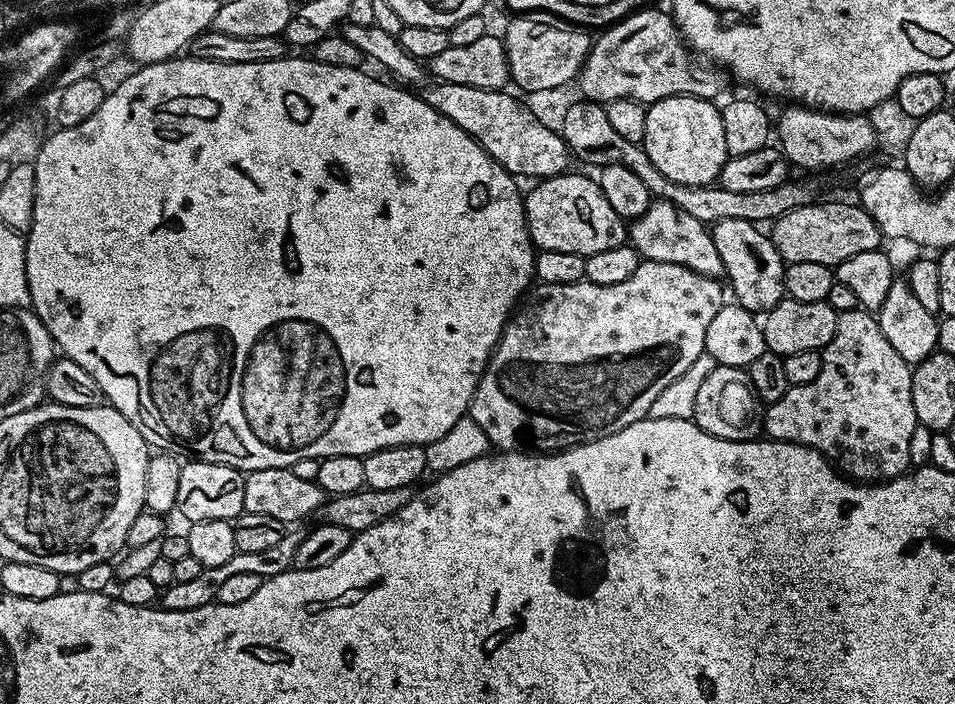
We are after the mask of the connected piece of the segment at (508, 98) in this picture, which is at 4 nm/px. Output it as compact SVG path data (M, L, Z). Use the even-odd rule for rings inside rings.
M436 82L432 85L434 86L428 87L424 92L421 91L421 99L474 137L482 148L513 176L520 174L548 179L551 176L559 176L569 169L570 153L565 146L563 137L553 127L551 129L538 120L534 113L524 108L512 95L507 93L508 91L480 89L446 82Z

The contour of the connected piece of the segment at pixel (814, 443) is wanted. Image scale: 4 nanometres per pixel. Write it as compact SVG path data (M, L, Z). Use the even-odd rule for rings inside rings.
M852 306L849 312L841 311L837 315L836 333L832 341L822 350L822 355L824 358L822 370L818 374L818 378L814 378L814 382L810 382L806 386L791 386L786 394L782 394L782 398L778 398L778 402L767 405L768 413L764 416L763 435L769 440L789 440L791 444L804 444L808 448L815 448L820 455L827 456L845 477L856 482L887 482L903 477L910 468L912 459L910 438L913 437L918 423L912 397L912 368L902 358L902 354L898 354L898 350L894 350L894 346L890 346L890 342L886 342L886 334L882 334L879 319L871 311L859 306Z

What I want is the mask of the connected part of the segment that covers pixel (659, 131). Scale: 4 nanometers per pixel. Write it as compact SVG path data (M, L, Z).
M671 96L665 100L659 100L657 104L647 105L648 113L646 114L646 134L644 135L644 143L642 145L644 152L650 158L650 162L654 162L654 166L658 166L658 170L668 180L672 180L675 184L685 184L691 188L703 188L712 186L717 183L719 172L722 170L725 163L729 159L728 151L726 150L726 134L722 130L722 118L720 117L720 108L713 101L699 100L693 96Z

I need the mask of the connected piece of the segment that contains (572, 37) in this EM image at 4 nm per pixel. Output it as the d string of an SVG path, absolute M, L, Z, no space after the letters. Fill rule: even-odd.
M532 14L513 15L502 39L511 83L516 83L524 92L552 92L571 80L573 83L579 77L580 68L584 65L593 41L585 29L567 20L549 22Z

